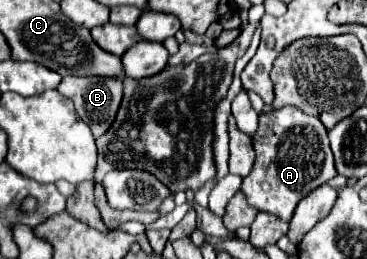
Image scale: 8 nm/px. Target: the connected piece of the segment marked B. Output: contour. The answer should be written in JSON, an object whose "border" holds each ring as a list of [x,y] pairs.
{"border":[[[64,77],[56,89],[74,101],[76,113],[90,125],[94,137],[112,125],[122,99],[120,77]]]}

